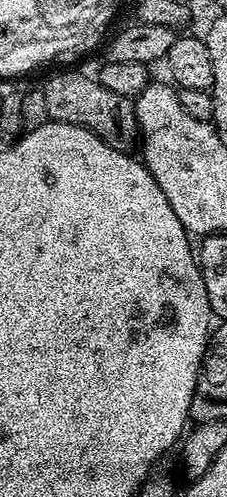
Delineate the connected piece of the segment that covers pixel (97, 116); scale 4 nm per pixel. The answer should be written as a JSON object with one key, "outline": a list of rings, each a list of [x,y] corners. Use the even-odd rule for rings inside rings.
{"outline":[[[57,73],[43,85],[50,118],[91,131],[115,151],[132,154],[139,145],[137,106],[134,98],[115,95],[97,82],[96,76],[85,73]]]}

